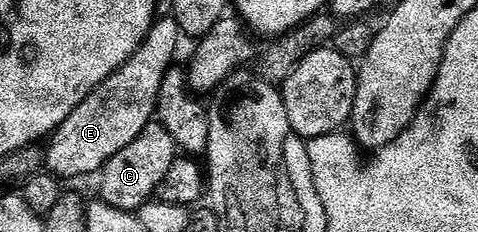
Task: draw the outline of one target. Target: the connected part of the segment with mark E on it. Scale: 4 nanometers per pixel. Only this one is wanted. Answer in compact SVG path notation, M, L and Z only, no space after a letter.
M156 20L155 24L151 26L151 36L144 39L137 52L112 77L102 81L67 116L65 123L61 123L59 128L51 134L49 138L51 146L46 146L45 149L46 172L60 179L87 177L90 173L98 174L106 161L113 159L113 155L117 155L117 151L129 147L129 143L133 143L133 139L137 139L137 135L141 135L141 131L145 131L145 127L152 124L153 118L156 116L158 92L161 91L162 80L173 67L174 61L171 60L174 59L175 52L179 49L181 37L178 28L170 20L167 21Z

